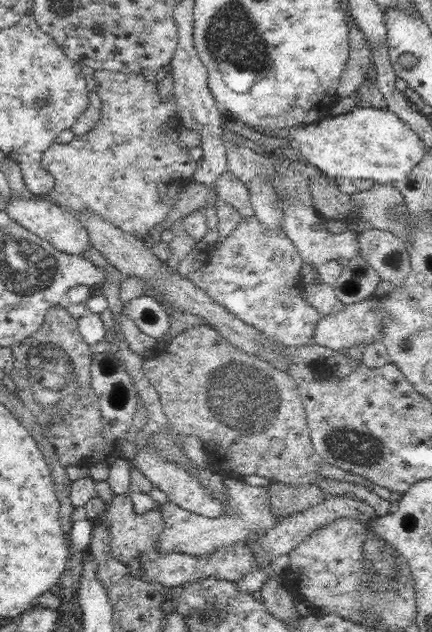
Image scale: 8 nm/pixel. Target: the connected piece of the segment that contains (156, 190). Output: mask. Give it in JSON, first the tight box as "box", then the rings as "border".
{"box":[41,69,199,240],"border":[[[98,69],[94,70],[94,78],[97,79],[98,83],[96,93],[101,98],[102,115],[96,126],[89,132],[82,135],[74,135],[74,139],[68,143],[59,144],[54,142],[46,151],[44,151],[41,157],[42,168],[52,174],[52,177],[54,178],[54,187],[52,187],[50,193],[44,194],[42,197],[60,204],[60,206],[66,208],[68,212],[72,212],[74,215],[77,215],[78,212],[83,212],[84,210],[90,210],[92,211],[92,214],[100,214],[100,217],[104,218],[104,220],[112,222],[112,224],[116,225],[116,227],[119,227],[121,230],[142,240],[143,238],[147,238],[149,231],[156,229],[158,224],[166,217],[166,215],[168,215],[168,210],[172,209],[174,202],[178,199],[177,195],[179,191],[185,186],[184,181],[193,179],[193,173],[196,171],[199,164],[192,158],[192,156],[190,156],[190,153],[188,152],[189,149],[187,147],[179,146],[176,141],[183,127],[180,123],[180,116],[175,106],[174,97],[172,100],[162,100],[162,98],[160,98],[160,93],[158,93],[157,86],[146,81],[143,74],[136,75],[135,73],[120,73],[119,71]]]}

